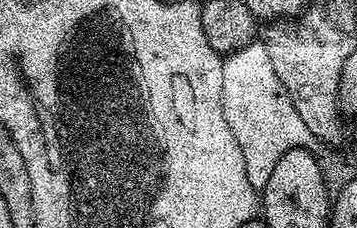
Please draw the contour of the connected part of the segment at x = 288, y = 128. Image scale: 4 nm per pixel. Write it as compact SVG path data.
M255 39L248 47L240 47L240 51L229 54L222 62L222 70L224 119L228 119L228 127L232 127L232 135L236 135L240 151L244 151L248 183L260 191L268 183L276 163L280 163L280 158L288 155L288 151L314 151L320 142L308 131L304 119L300 119L300 111L296 111L288 91L284 91L284 83L280 83L280 75L272 68L272 59L268 59L268 51L261 40Z

